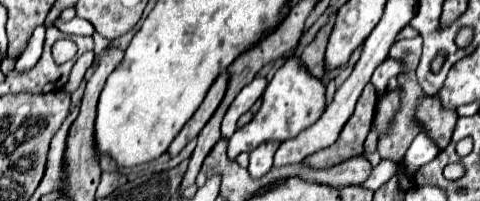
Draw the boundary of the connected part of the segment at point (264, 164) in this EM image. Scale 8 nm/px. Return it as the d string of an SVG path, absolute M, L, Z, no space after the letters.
M267 141L263 145L259 145L253 153L251 153L251 161L249 161L249 175L253 179L259 179L263 177L269 169L271 169L271 161L273 161L273 155L279 147L279 141Z

